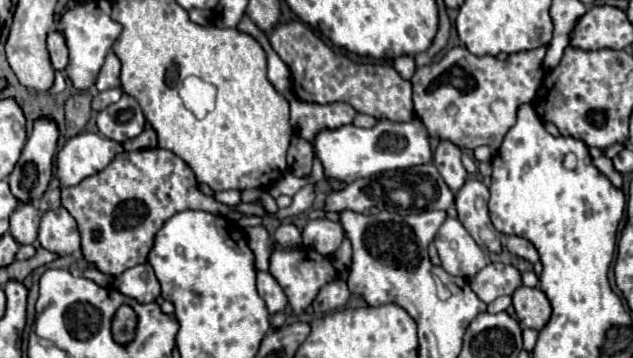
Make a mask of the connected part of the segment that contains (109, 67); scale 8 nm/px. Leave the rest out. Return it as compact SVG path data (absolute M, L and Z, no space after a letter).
M110 51L108 57L106 57L106 63L104 63L104 67L102 67L100 75L98 75L96 89L106 91L106 89L112 89L112 87L120 87L120 61Z

